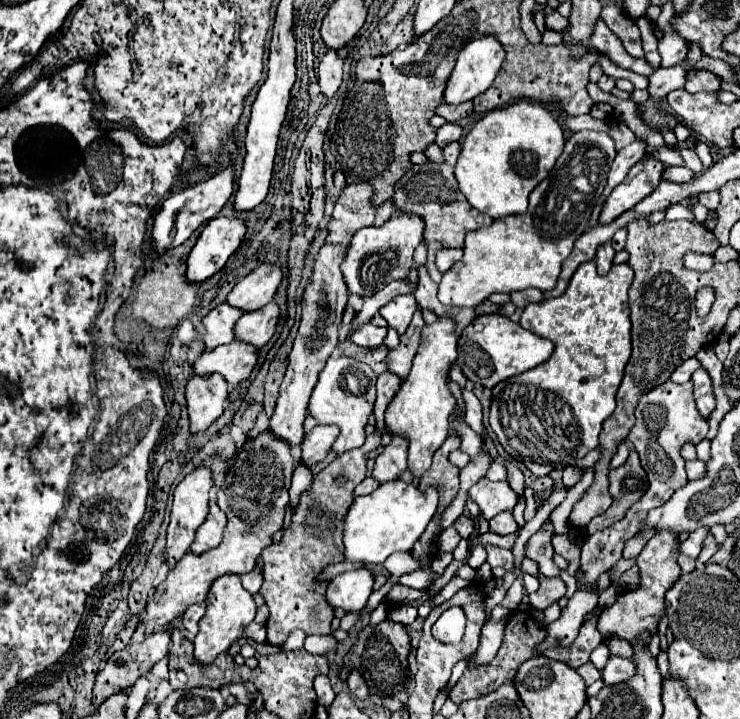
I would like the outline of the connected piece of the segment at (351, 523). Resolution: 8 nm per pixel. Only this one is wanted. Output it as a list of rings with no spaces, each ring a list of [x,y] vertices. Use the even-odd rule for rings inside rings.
[[[396,479],[392,483],[390,481],[382,483],[374,493],[356,497],[348,515],[346,515],[346,521],[344,521],[346,559],[348,561],[364,561],[366,565],[376,565],[376,563],[384,563],[386,557],[392,555],[394,551],[412,551],[414,543],[420,539],[420,535],[426,531],[426,525],[434,517],[436,507],[438,507],[438,491],[434,487],[428,487],[426,491],[422,491],[414,483],[404,483],[402,479]]]

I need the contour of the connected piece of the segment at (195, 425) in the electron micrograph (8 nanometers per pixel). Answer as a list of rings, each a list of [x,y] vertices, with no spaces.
[[[210,375],[208,379],[192,377],[186,383],[186,405],[192,435],[208,429],[210,423],[222,415],[226,395],[228,383],[222,375]]]

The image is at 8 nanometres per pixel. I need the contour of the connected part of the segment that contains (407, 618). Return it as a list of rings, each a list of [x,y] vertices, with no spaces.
[[[400,605],[400,609],[390,609],[388,611],[388,617],[392,621],[402,623],[402,625],[410,625],[418,617],[418,613],[416,613],[416,607],[414,605]]]

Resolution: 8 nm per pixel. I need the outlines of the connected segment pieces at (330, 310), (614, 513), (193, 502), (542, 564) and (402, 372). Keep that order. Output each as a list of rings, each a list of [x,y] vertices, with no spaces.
[[[348,183],[340,197],[334,203],[332,219],[328,223],[328,235],[324,239],[322,249],[314,257],[312,265],[312,277],[304,289],[302,295],[302,323],[298,329],[298,335],[294,339],[294,347],[290,353],[290,363],[288,371],[284,375],[284,381],[280,385],[280,397],[276,401],[276,409],[270,417],[268,431],[272,431],[274,437],[280,437],[282,441],[288,441],[290,447],[296,447],[302,443],[304,437],[304,419],[306,419],[306,407],[308,399],[312,395],[312,389],[316,385],[320,369],[326,365],[328,357],[332,351],[338,347],[338,325],[342,321],[342,313],[348,301],[348,291],[340,273],[340,263],[346,257],[348,245],[352,235],[362,229],[372,225],[374,221],[374,207],[370,207],[370,197],[372,197],[372,187],[368,183]]]
[[[634,449],[630,451],[628,461],[622,467],[610,469],[608,477],[610,477],[610,493],[614,497],[614,503],[610,505],[610,509],[606,513],[602,513],[590,521],[588,535],[602,531],[602,529],[610,527],[612,523],[620,521],[624,517],[624,513],[628,511],[628,507],[632,503],[636,503],[648,489],[646,473],[640,467],[638,453]]]
[[[200,465],[196,467],[192,473],[188,473],[178,487],[174,489],[174,505],[170,511],[170,525],[168,525],[168,543],[166,543],[166,561],[170,563],[170,567],[174,567],[180,557],[190,549],[192,541],[194,541],[194,533],[200,527],[200,523],[204,523],[206,515],[208,515],[208,493],[212,487],[212,473],[208,467]]]
[[[548,521],[528,539],[526,549],[524,549],[524,557],[536,561],[538,563],[538,571],[542,575],[546,575],[546,577],[560,575],[560,569],[554,563],[554,549],[551,542],[554,534],[554,525]]]
[[[418,307],[418,311],[414,313],[414,319],[408,327],[408,331],[400,337],[400,343],[396,347],[390,349],[388,357],[386,357],[386,365],[388,365],[388,371],[394,373],[396,377],[400,377],[400,381],[404,383],[408,373],[410,373],[410,365],[412,365],[412,359],[416,355],[416,349],[418,349],[418,341],[420,341],[420,329],[424,327],[424,321],[422,321],[422,309]]]

